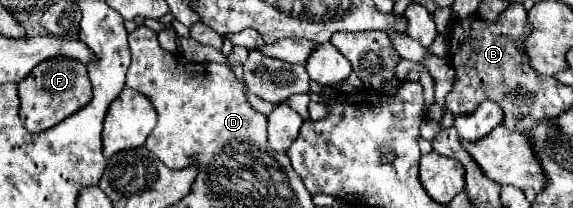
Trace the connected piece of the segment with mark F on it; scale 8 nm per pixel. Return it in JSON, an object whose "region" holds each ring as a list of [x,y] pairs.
{"region":[[[46,59],[22,83],[18,83],[20,91],[20,119],[24,127],[30,133],[40,133],[46,131],[66,117],[74,115],[82,107],[86,107],[92,101],[92,85],[88,79],[88,71],[84,63],[78,63],[76,59]]]}

